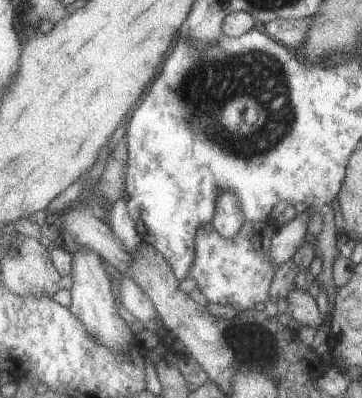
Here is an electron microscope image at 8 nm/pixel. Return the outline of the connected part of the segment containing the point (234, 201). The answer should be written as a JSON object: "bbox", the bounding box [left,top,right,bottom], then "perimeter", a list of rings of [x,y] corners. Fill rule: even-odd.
{"bbox":[213,191,246,239],"perimeter":[[[224,191],[218,199],[218,211],[213,220],[214,229],[226,239],[234,239],[246,225],[240,197],[234,191]]]}

